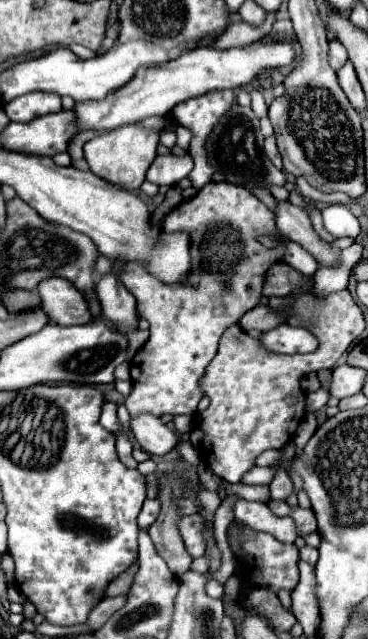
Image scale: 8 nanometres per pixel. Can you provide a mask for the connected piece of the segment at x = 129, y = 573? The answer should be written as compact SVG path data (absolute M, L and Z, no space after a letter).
M137 563L131 565L131 567L129 567L125 573L121 573L117 579L111 581L111 585L109 585L107 591L105 591L105 597L117 597L117 595L127 593L127 591L129 591L129 585L133 583L135 573L137 573Z

